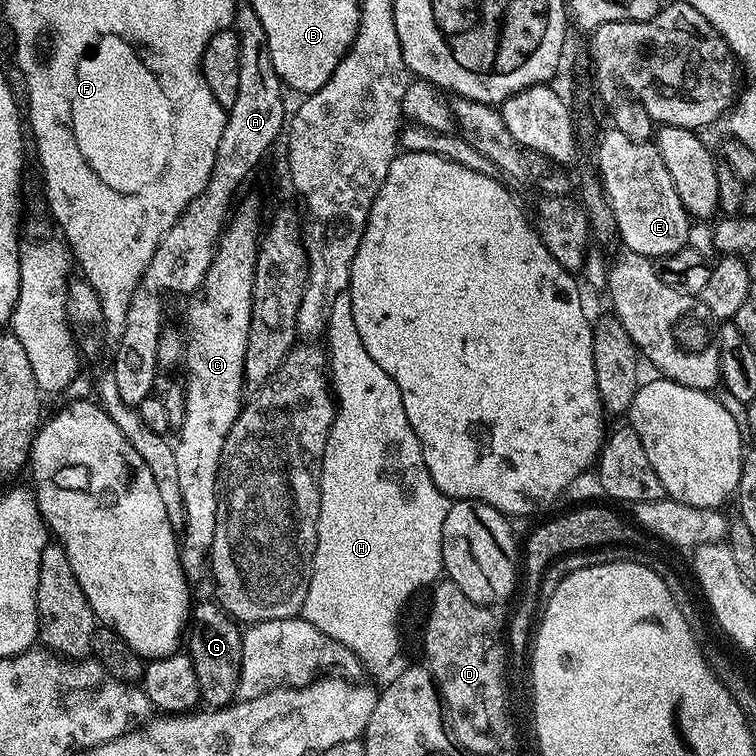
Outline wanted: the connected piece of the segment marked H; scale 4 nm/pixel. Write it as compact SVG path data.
M347 291L340 293L331 307L327 340L336 417L332 419L324 458L318 469L320 517L312 577L302 616L340 644L345 644L363 665L384 668L400 652L400 632L396 629L400 607L416 596L417 585L426 580L436 584L441 579L444 566L442 522L446 522L450 500L437 485L428 486L436 484L434 478L430 478L430 482L424 484L424 504L420 506L416 502L416 448L418 446L418 452L422 452L422 446L410 426L410 418L406 418L406 406L402 406L402 394L394 378L390 378L390 374L366 354L366 346L362 346Z

